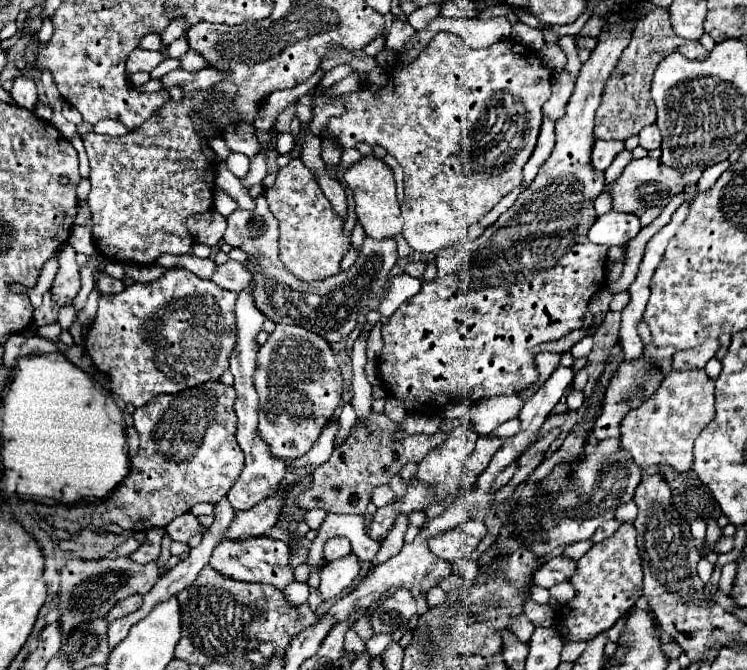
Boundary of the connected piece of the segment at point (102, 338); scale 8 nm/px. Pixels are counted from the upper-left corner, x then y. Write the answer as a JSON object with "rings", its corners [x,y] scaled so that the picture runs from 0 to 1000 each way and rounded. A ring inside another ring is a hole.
{"rings":[[[224,400],[221,409],[199,424],[178,424],[178,427],[170,427],[162,439],[135,439],[133,445],[133,463],[130,463],[130,472],[124,478],[124,484],[119,487],[116,499],[114,499],[114,522],[116,528],[122,531],[124,543],[141,555],[149,567],[149,582],[167,600],[167,603],[178,603],[178,606],[191,606],[197,603],[197,597],[202,597],[205,591],[210,588],[237,588],[248,579],[258,579],[258,576],[266,576],[269,570],[277,570],[277,567],[293,567],[293,561],[307,549],[307,522],[312,519],[312,457],[315,457],[315,448],[317,448],[317,439],[315,436],[307,436],[307,433],[299,433],[293,430],[290,424],[285,424],[282,418],[269,418],[266,412],[261,412],[258,406],[248,403],[248,400]]]}

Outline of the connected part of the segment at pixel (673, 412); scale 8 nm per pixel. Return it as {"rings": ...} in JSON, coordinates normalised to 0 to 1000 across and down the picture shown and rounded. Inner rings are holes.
{"rings":[[[928,549],[928,552],[906,552],[906,555],[896,555],[885,576],[869,591],[861,594],[858,606],[850,612],[842,612],[842,618],[837,618],[834,630],[831,630],[831,672],[842,675],[847,690],[861,701],[869,696],[882,696],[882,693],[893,693],[898,696],[904,704],[920,704],[928,693],[928,660],[933,654],[933,648],[938,645],[938,639],[944,639],[944,630],[952,630],[954,624],[954,600],[957,600],[957,570],[944,558],[941,549]]]}

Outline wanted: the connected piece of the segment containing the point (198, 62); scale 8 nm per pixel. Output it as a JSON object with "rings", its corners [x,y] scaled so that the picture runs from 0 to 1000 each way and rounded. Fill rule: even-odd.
{"rings":[[[258,75],[248,78],[248,81],[240,87],[240,93],[242,93],[242,101],[250,104],[250,107],[264,107],[264,104],[269,104],[269,101],[277,99],[277,93],[274,93],[264,78],[258,78]]]}

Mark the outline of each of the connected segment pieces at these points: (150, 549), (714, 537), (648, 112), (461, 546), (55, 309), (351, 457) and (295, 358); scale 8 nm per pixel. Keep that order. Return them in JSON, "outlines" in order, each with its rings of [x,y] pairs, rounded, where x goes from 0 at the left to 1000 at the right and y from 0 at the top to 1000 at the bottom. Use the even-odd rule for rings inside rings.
{"outlines":[[[[205,788],[194,794],[194,809],[173,830],[175,836],[186,839],[186,842],[197,842],[202,836],[210,836],[213,824],[216,824],[216,803],[221,800],[221,788]]],[[[959,776],[957,779],[952,779],[952,782],[948,782],[945,793],[945,810],[942,816],[945,816],[949,824],[954,824],[953,819],[965,799],[967,790],[961,784]]],[[[880,12],[874,15],[874,21],[863,21],[863,27],[853,33],[845,51],[845,63],[834,75],[829,96],[823,99],[815,119],[810,122],[805,158],[799,161],[799,170],[797,170],[797,197],[794,197],[797,206],[839,209],[842,203],[855,200],[861,188],[869,188],[877,182],[877,152],[869,137],[871,113],[880,93],[885,93],[885,87],[901,78],[912,78],[922,90],[944,90],[949,81],[949,75],[936,60],[917,60],[901,48],[893,12]]],[[[604,788],[574,803],[574,821],[598,839],[612,839],[614,833],[628,830],[639,818],[639,812],[641,803],[622,797],[617,788]]],[[[60,436],[58,439],[58,454],[55,460],[47,463],[44,469],[44,478],[47,478],[47,487],[55,490],[63,484],[72,482],[79,472],[79,454],[74,451],[74,445],[68,442],[68,436]]],[[[497,612],[491,624],[483,624],[473,633],[470,648],[462,654],[459,663],[454,663],[446,672],[443,684],[419,701],[416,719],[395,743],[395,755],[403,761],[432,758],[448,767],[489,767],[489,758],[497,749],[499,728],[518,722],[523,710],[531,707],[548,687],[564,690],[564,684],[580,666],[590,666],[593,657],[596,645],[585,645],[577,651],[574,648],[542,651],[534,633],[526,630],[515,615]]],[[[371,484],[360,507],[344,528],[341,579],[347,585],[349,654],[365,669],[371,684],[400,684],[427,654],[446,621],[459,582],[459,564],[448,531],[430,501],[387,484]]]]}

